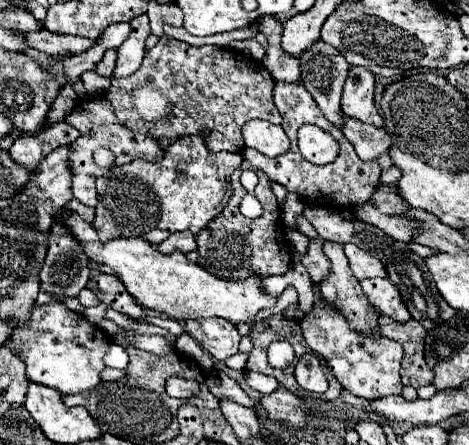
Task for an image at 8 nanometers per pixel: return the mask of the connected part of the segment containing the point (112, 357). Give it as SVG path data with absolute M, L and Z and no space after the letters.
M111 345L111 349L107 351L107 355L105 355L105 365L107 367L115 367L115 369L125 369L127 365L129 365L129 355L127 355L127 351L123 349L123 347L119 347L119 345Z

